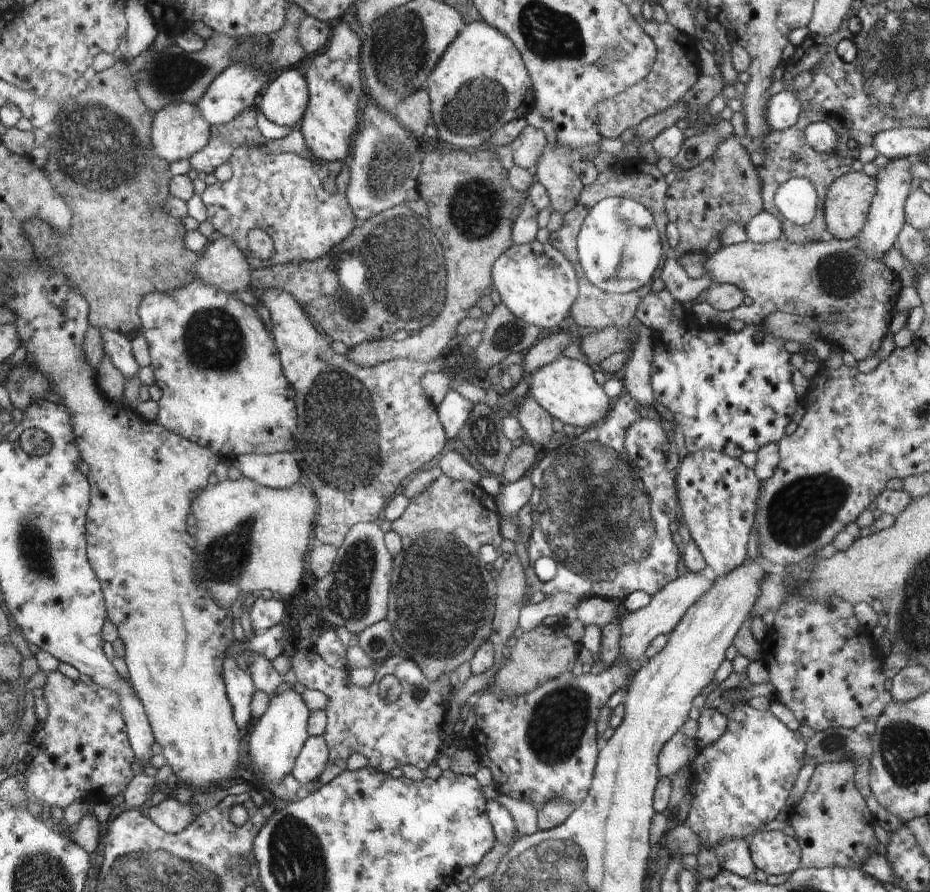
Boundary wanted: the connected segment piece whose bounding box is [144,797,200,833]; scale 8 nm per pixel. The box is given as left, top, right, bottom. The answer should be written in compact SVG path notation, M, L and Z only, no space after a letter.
M174 797L165 799L157 806L147 806L144 811L167 833L182 832L200 814L190 803L180 803Z

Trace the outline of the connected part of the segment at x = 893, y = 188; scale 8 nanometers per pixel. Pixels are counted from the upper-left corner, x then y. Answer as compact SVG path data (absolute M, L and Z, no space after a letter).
M898 157L889 159L888 164L881 168L874 177L877 180L876 194L869 210L868 220L858 235L859 247L871 257L882 258L883 254L896 246L897 236L905 222L905 202L910 194L912 180L911 162L909 158Z

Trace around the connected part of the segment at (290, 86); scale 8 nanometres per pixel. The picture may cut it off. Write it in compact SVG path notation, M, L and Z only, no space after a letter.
M286 69L267 86L258 104L262 109L262 116L281 127L294 126L296 122L304 118L309 102L309 89L304 76L300 76L295 69Z

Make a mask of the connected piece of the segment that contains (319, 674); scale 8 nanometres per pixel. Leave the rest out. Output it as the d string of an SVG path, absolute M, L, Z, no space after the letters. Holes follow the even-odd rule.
M314 644L296 652L291 662L292 669L296 673L297 682L305 686L306 689L316 689L323 692L328 699L328 706L325 710L327 713L327 725L323 734L329 747L328 766L326 766L325 771L317 780L312 782L310 787L304 787L301 796L310 789L328 784L333 778L341 774L343 770L346 770L345 763L354 752L362 753L368 758L368 765L383 773L390 772L392 768L401 768L405 764L412 764L412 766L425 771L436 760L440 742L443 742L438 734L440 734L440 728L444 724L444 712L446 712L442 708L444 694L450 692L448 675L442 675L441 679L431 681L412 659L408 657L403 658L398 655L388 656L384 661L375 664L374 682L366 688L360 688L351 682L349 669L337 669L327 665ZM384 675L395 676L401 684L400 696L392 704L383 704L378 696L379 682Z

